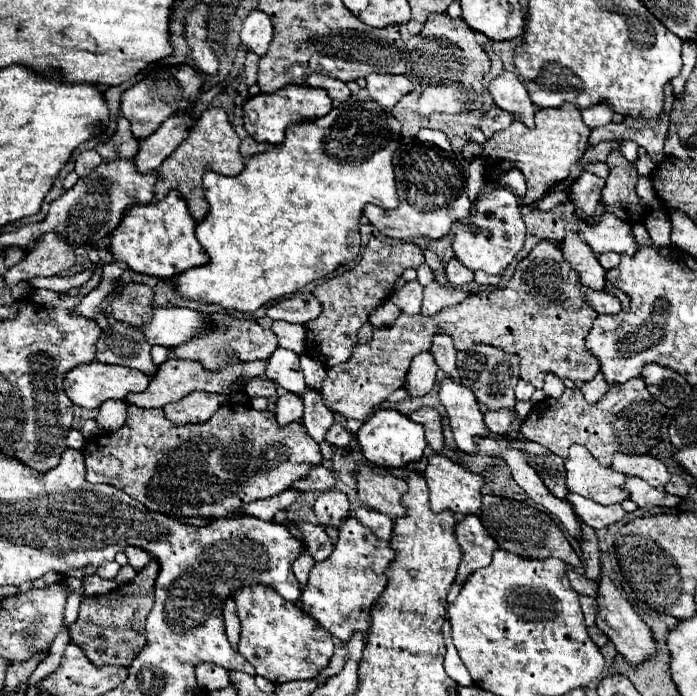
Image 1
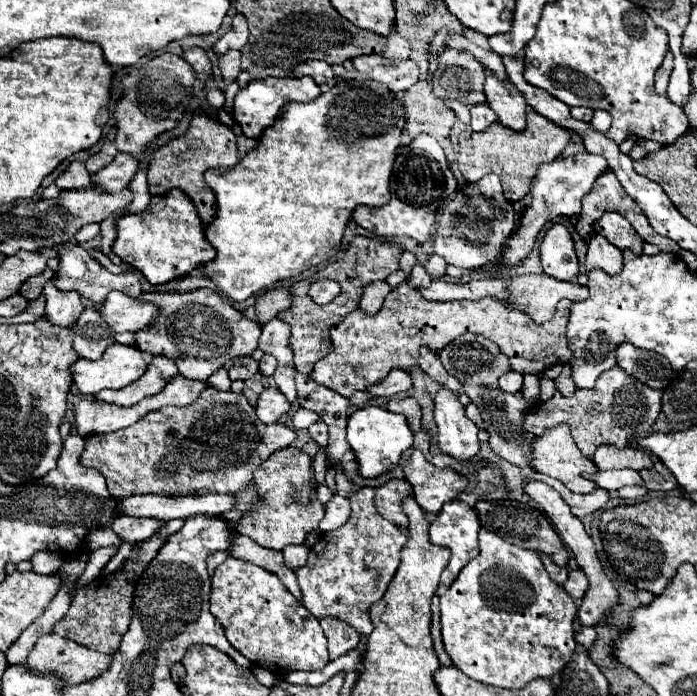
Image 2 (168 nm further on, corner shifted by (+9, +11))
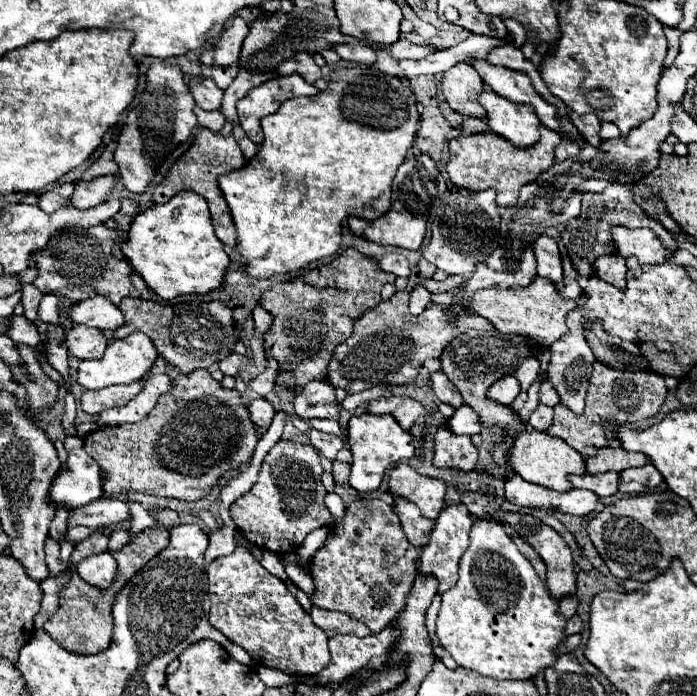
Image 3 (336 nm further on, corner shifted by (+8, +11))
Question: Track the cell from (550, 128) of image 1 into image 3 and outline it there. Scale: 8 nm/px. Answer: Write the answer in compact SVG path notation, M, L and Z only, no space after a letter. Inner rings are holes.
M540 127L540 141L528 149L516 149L510 145L510 141L502 139L496 133L478 133L478 135L462 135L448 143L448 163L446 171L450 175L450 181L458 189L468 191L484 191L484 189L496 189L496 201L500 207L512 207L518 201L520 187L526 183L532 183L554 165L554 149L562 137L554 131L548 131Z

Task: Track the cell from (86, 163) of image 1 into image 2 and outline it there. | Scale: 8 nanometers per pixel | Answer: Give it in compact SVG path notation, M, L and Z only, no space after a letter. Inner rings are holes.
M73 161L55 181L59 189L83 189L91 185L91 175L85 169L83 161Z

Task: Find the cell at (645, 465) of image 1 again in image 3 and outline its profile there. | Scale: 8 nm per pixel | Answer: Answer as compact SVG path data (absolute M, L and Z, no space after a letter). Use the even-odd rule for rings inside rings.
M604 447L600 449L594 457L586 457L586 473L596 475L596 473L606 473L606 471L624 471L630 467L642 467L650 459L644 453L634 453L626 451L622 447Z

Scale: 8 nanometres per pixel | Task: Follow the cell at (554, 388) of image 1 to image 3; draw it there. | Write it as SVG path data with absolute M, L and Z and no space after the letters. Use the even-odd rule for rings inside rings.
M538 405L536 411L532 413L528 425L534 427L534 429L538 429L538 431L548 431L550 425L552 425L552 407Z

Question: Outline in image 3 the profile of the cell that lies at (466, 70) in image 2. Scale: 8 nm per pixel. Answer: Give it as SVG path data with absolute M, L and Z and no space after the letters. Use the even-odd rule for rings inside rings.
M458 63L444 73L442 93L452 111L466 115L466 117L480 117L484 119L484 107L480 107L478 97L484 91L482 77L474 71L472 65Z

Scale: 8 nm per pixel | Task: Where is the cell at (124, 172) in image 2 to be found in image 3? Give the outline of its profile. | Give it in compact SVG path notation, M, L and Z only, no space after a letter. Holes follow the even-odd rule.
M112 175L96 177L94 181L78 181L72 197L68 199L68 205L74 205L78 209L90 209L106 201L106 197L110 195L116 183L118 183L118 177L112 177Z

